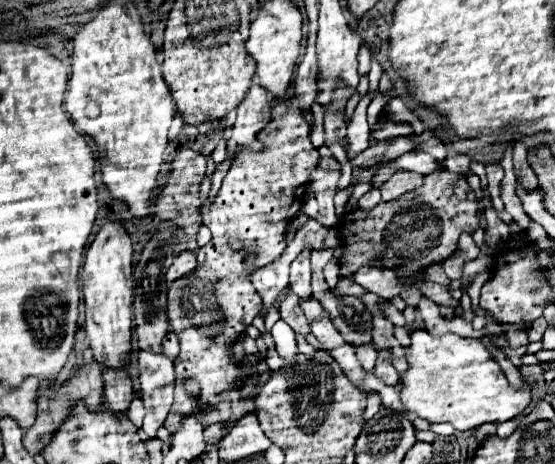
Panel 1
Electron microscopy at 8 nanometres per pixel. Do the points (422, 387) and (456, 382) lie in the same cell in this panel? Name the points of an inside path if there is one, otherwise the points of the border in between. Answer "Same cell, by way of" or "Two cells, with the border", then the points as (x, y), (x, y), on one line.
Same cell, by way of (434, 388)

